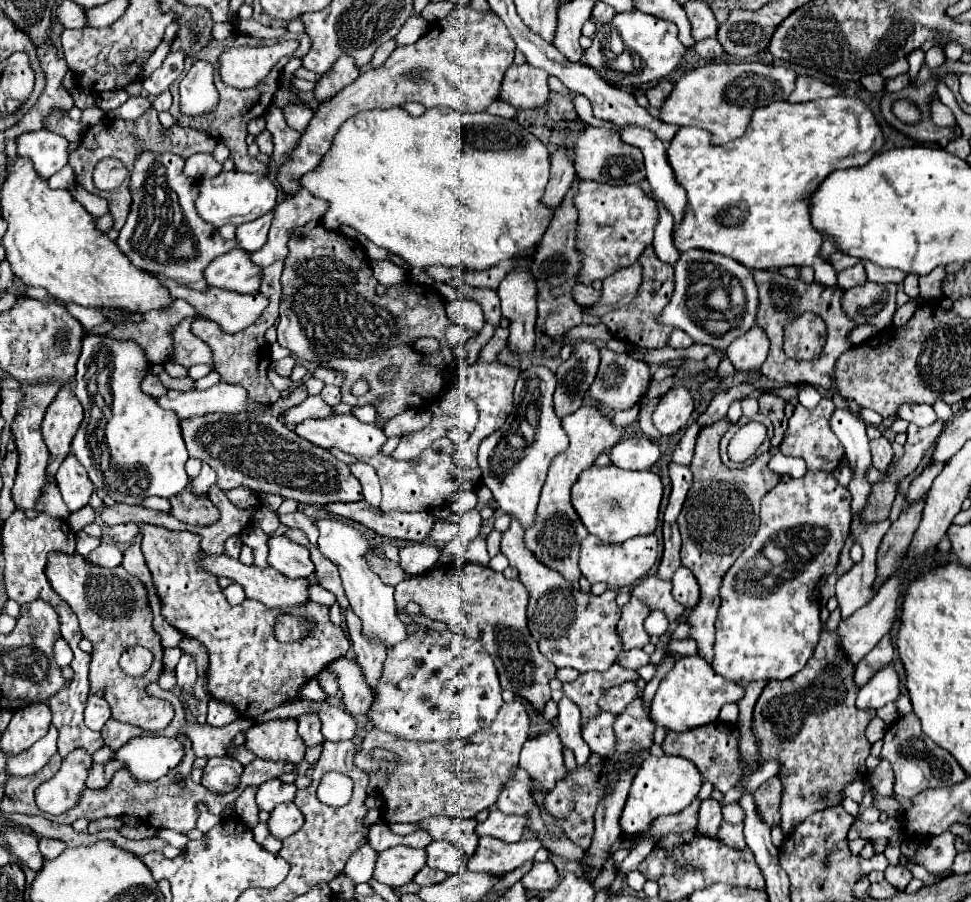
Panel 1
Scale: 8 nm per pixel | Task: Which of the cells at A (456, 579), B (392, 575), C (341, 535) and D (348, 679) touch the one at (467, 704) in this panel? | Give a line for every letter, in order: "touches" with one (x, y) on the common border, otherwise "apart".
A: touches (485, 650)
B: apart
C: touches (401, 641)
D: touches (372, 704)

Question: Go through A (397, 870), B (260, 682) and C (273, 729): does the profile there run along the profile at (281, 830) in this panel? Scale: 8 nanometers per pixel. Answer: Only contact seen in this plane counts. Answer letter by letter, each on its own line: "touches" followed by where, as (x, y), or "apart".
A: apart
B: apart
C: apart

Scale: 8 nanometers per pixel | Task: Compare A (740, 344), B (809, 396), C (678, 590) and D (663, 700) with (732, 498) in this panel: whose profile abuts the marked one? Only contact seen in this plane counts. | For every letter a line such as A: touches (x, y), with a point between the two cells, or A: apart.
A: apart
B: apart
C: touches (696, 581)
D: touches (703, 658)

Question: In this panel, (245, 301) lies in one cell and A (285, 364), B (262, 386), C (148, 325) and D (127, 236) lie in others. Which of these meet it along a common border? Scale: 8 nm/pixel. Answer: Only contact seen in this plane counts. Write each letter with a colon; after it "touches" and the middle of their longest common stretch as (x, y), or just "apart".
A: apart
B: touches (246, 326)
C: touches (189, 304)
D: touches (179, 282)

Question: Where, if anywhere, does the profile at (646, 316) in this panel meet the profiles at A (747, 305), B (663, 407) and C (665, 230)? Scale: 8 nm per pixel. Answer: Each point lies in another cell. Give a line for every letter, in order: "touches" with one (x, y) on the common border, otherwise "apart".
A: touches (667, 303)
B: apart
C: touches (660, 258)

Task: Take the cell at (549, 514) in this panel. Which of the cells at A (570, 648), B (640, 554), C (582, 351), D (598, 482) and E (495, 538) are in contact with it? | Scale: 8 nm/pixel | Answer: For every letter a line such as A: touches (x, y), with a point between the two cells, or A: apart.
A: touches (541, 561)
B: touches (578, 555)
C: touches (572, 412)
D: touches (571, 503)
E: apart

